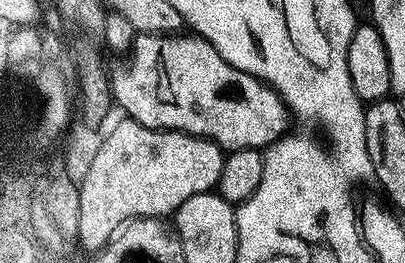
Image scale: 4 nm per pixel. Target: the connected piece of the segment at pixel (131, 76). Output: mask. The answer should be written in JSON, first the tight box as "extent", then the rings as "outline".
{"extent":[111,35,290,153],"outline":[[[199,35],[144,37],[128,69],[111,74],[115,104],[147,129],[189,133],[219,145],[228,153],[267,150],[289,132],[290,110],[265,81],[238,71]]]}

